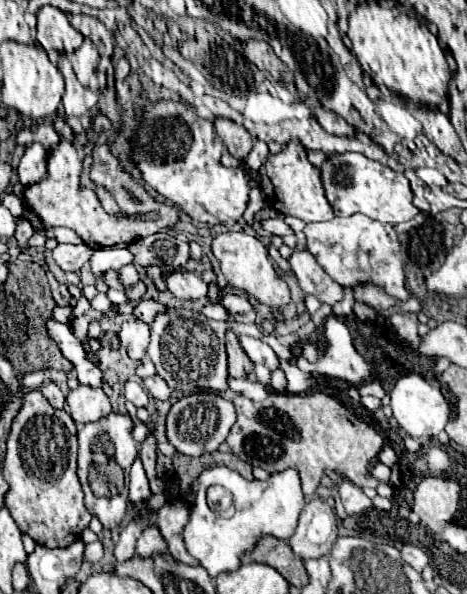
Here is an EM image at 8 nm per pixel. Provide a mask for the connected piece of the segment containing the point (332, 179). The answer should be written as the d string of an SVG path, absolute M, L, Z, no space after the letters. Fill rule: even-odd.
M357 152L331 154L321 164L319 170L321 170L325 196L337 216L351 216L359 212L377 222L387 222L395 226L419 214L419 210L413 206L413 192L403 172L395 172L375 160L369 160L363 154L357 154Z

